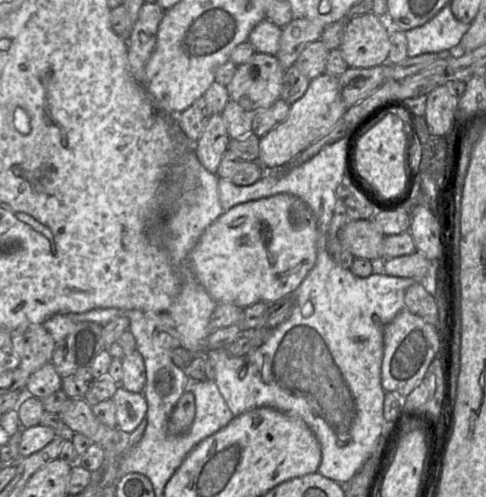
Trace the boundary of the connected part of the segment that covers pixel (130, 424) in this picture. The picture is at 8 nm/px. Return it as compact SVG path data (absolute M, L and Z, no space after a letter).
M118 386L112 400L116 406L116 424L123 435L131 434L146 416L148 405L143 393L133 393Z

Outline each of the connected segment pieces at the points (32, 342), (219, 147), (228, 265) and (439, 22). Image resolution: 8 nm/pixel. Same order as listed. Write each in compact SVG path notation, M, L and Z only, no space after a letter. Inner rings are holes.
M37 323L21 325L11 332L11 338L13 349L19 357L19 365L13 370L15 372L15 380L18 382L17 390L25 391L26 384L31 374L46 363L51 363L56 343L44 325Z
M212 114L195 144L195 153L199 161L210 173L216 174L230 140L222 115Z
M280 193L241 203L225 211L214 223L205 229L189 255L189 262L198 281L216 302L231 303L243 309L257 302L266 302L273 305L285 296L291 296L315 265L317 259L317 238L318 229L316 218L307 203L295 195Z
M448 3L430 21L405 32L408 57L445 50L457 51L469 28L470 23L459 21Z

